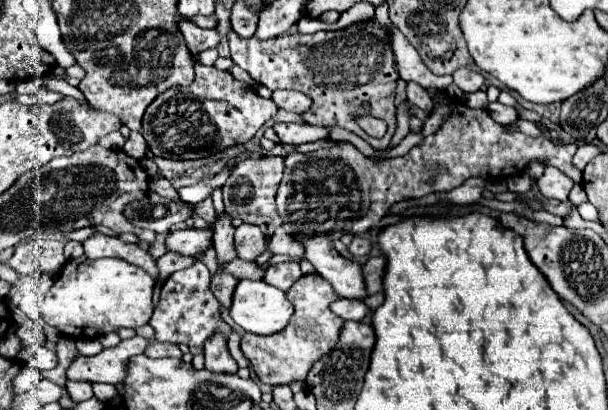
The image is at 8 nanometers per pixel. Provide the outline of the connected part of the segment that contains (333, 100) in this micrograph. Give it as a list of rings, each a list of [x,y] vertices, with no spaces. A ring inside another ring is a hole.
[[[378,19],[362,21],[358,25],[348,25],[348,27],[338,29],[338,31],[318,31],[312,35],[296,33],[296,35],[282,35],[282,37],[268,39],[268,41],[258,41],[256,37],[242,39],[232,29],[228,31],[228,45],[230,45],[232,61],[238,67],[242,67],[244,71],[248,71],[254,81],[258,81],[260,85],[266,85],[272,91],[292,89],[292,91],[306,93],[312,99],[310,111],[302,115],[306,123],[318,125],[318,127],[338,125],[342,129],[348,129],[352,133],[360,135],[374,149],[386,149],[394,131],[396,131],[394,89],[396,89],[396,81],[400,79],[400,75],[396,73],[396,61],[394,61],[394,51],[392,51],[390,39],[392,39],[392,35],[390,35],[388,27],[384,27]],[[358,115],[372,115],[372,117],[386,121],[386,125],[388,125],[386,135],[382,139],[370,137],[364,129],[360,129],[360,125],[356,121]]]

